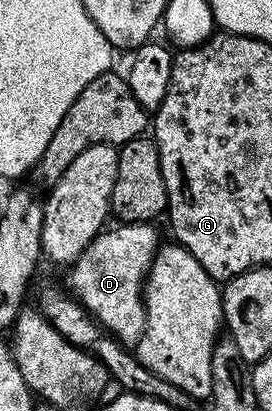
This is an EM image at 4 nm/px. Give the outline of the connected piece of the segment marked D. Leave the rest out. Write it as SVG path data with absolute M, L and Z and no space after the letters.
M131 221L129 223L115 224L115 229L111 227L103 228L92 243L73 261L69 266L66 281L69 292L75 297L86 310L94 316L95 321L102 326L105 332L111 337L117 337L121 345L127 347L137 346L138 340L144 335L146 326L146 303L144 300L144 282L150 264L154 261L154 255L159 248L158 233L153 228L153 224L144 221Z

